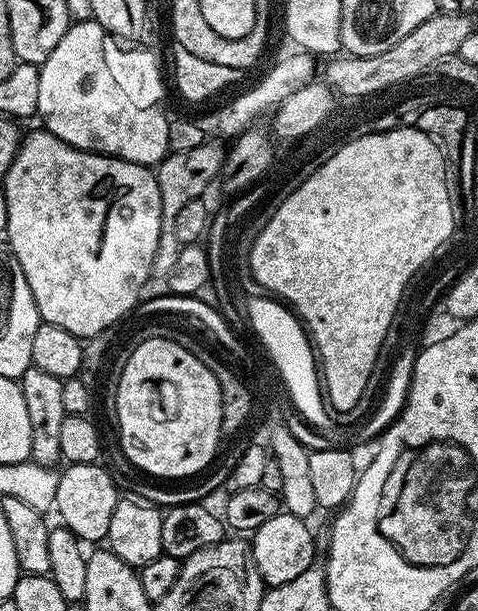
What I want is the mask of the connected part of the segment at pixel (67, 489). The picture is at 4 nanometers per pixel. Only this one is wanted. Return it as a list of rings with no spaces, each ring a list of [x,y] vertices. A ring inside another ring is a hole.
[[[72,463],[64,466],[64,468],[59,471],[57,501],[53,508],[54,514],[59,514],[58,522],[62,526],[68,527],[84,544],[102,544],[109,533],[109,521],[113,521],[113,509],[117,509],[121,498],[121,492],[115,488],[115,479],[99,463]]]

